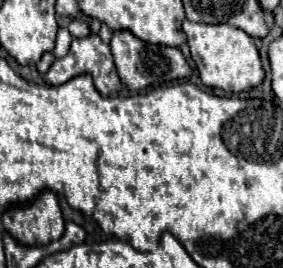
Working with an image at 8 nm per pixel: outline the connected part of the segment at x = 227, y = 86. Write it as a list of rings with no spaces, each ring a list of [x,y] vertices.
[[[188,19],[184,21],[182,29],[188,35],[190,53],[204,85],[218,87],[226,93],[238,95],[238,93],[250,91],[252,87],[264,81],[264,67],[262,67],[258,47],[254,43],[254,37],[250,37],[246,31],[232,27],[228,23],[206,25],[206,23],[194,23]]]

